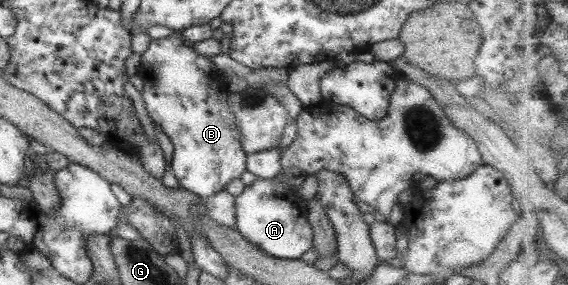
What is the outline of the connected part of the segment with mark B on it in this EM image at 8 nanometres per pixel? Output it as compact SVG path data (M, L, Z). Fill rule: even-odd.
M173 30L171 35L149 42L147 50L141 54L137 74L142 79L140 91L147 115L153 124L167 136L173 146L170 166L178 181L178 187L190 191L200 198L211 197L224 189L225 184L239 178L245 171L246 153L239 142L239 131L233 127L233 114L228 106L227 78L215 73L209 58L185 47L180 32Z

